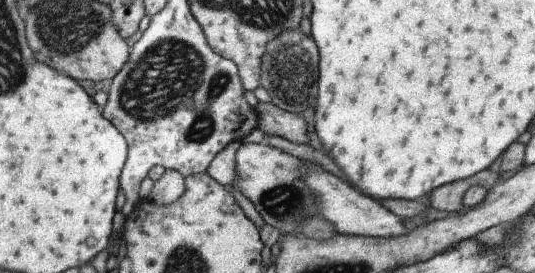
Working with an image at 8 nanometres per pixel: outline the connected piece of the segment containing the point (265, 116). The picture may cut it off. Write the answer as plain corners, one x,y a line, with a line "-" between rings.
259,102
255,109
260,117
258,129
263,131
266,137
277,135
287,141
303,144
307,144
309,141
307,122
303,115
282,110
273,103

